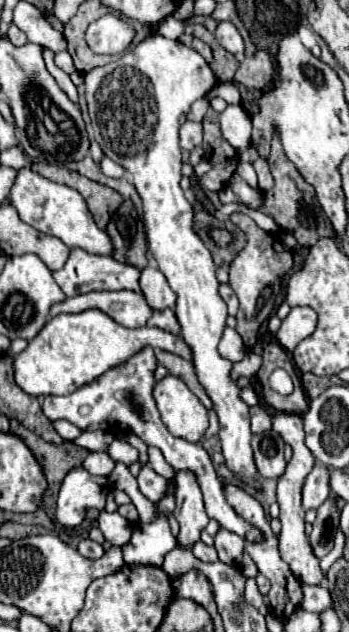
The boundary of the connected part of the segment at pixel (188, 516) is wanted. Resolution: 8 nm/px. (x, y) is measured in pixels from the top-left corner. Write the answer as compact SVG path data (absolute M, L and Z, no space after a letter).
M192 471L176 473L176 509L174 517L180 523L178 543L184 547L192 547L200 539L200 531L208 525L208 515L204 511L202 491Z

